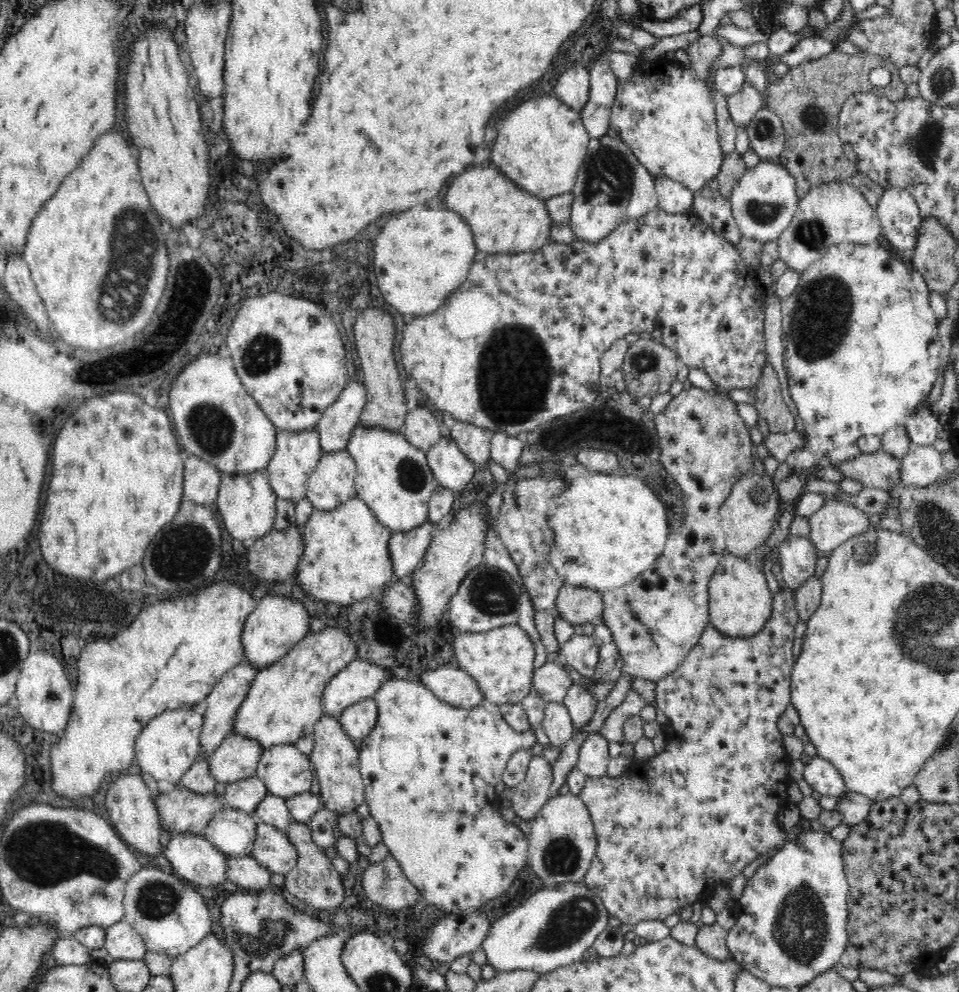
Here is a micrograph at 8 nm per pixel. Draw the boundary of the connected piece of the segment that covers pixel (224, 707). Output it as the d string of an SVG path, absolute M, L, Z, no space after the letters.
M242 662L224 675L205 698L207 710L199 736L199 753L210 757L230 733L235 712L247 694L248 684L260 672L255 666Z

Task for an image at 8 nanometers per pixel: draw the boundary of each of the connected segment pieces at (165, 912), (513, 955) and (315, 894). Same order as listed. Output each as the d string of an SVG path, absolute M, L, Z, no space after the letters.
M142 867L133 875L124 890L122 920L131 924L141 936L146 950L176 958L210 934L210 911L204 904L204 898L194 888L182 884L176 876L154 868Z
M583 882L562 883L560 888L549 886L532 894L520 905L490 923L482 942L482 950L497 971L524 970L546 974L557 968L584 960L593 948L597 936L606 929L610 914L601 900Z
M293 822L285 829L290 843L294 845L297 851L298 860L296 867L285 875L284 888L298 900L306 902L315 909L328 911L336 908L344 900L344 885L340 872L331 863L332 859L323 854L323 848L319 848L311 837L309 825L306 823Z

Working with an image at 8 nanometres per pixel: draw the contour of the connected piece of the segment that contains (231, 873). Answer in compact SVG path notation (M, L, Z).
M251 856L241 858L227 858L227 878L246 890L266 890L271 884L271 873Z

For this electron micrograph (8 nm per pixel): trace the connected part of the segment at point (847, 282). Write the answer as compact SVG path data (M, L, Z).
M842 243L832 245L827 253L814 261L804 272L795 291L781 300L781 321L784 344L784 368L788 377L788 392L796 405L796 412L802 419L805 434L810 438L810 450L818 456L820 463L815 467L832 468L829 453L836 447L851 449L851 444L857 442L861 436L883 435L895 427L904 427L927 405L927 398L938 378L939 355L942 348L938 334L938 319L934 316L928 298L916 291L912 284L911 271L906 268L902 260L893 251L882 246L862 246L856 243Z

